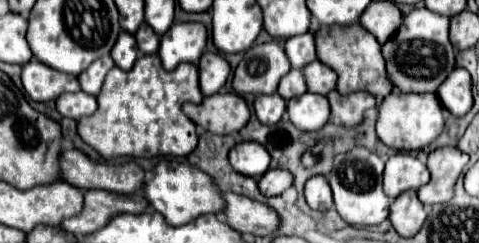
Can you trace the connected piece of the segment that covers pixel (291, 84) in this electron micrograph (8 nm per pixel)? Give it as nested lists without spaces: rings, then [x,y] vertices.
[[[292,69],[290,73],[286,73],[286,75],[280,79],[278,95],[282,95],[286,101],[290,101],[292,97],[300,97],[302,93],[306,93],[306,81],[304,81],[302,71]]]

